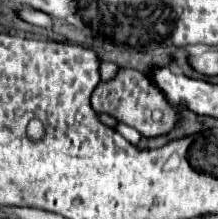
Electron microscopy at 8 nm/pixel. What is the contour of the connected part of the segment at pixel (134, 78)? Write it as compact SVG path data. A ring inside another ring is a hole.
M119 69L117 75L109 81L101 81L99 87L93 91L91 105L97 113L107 113L117 121L137 129L145 137L161 137L171 133L179 123L179 111L165 99L165 95L137 69ZM153 111L163 111L161 121L153 119Z

